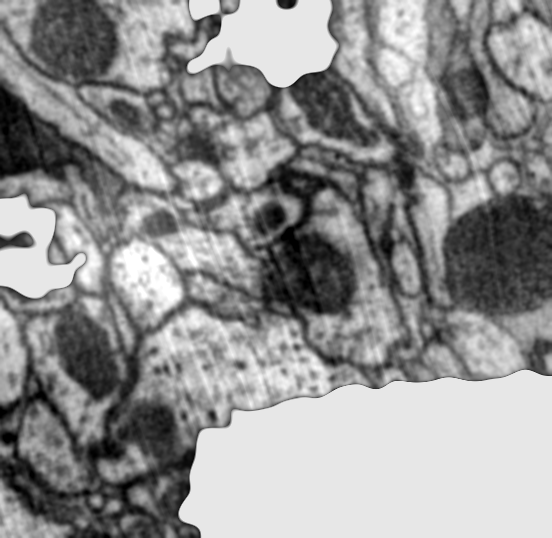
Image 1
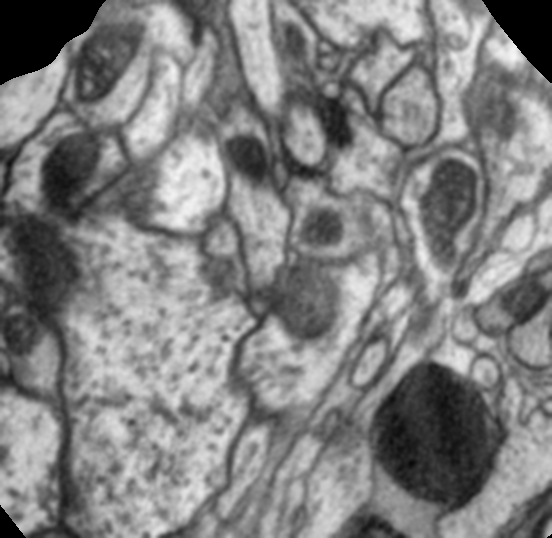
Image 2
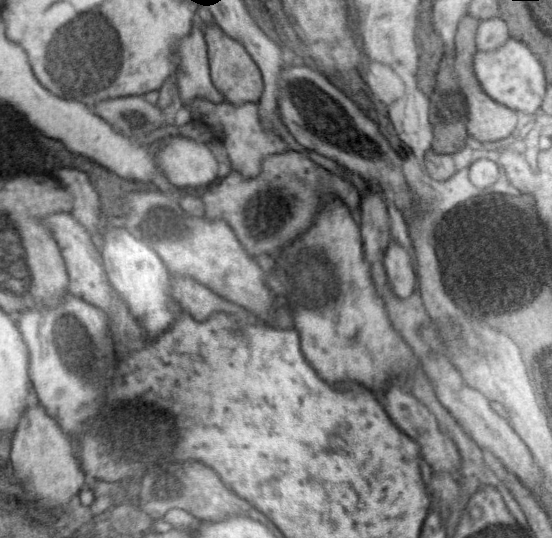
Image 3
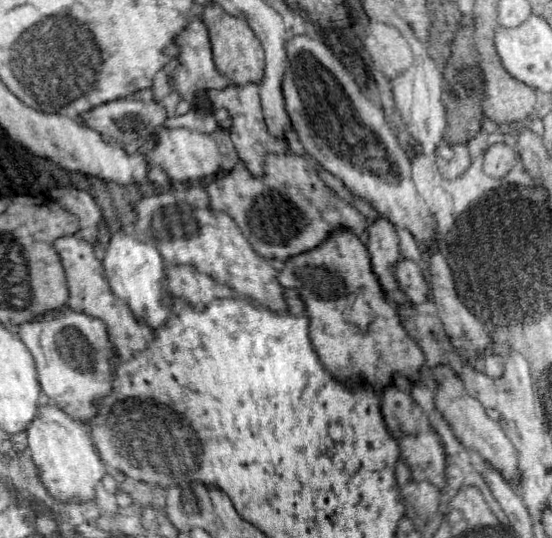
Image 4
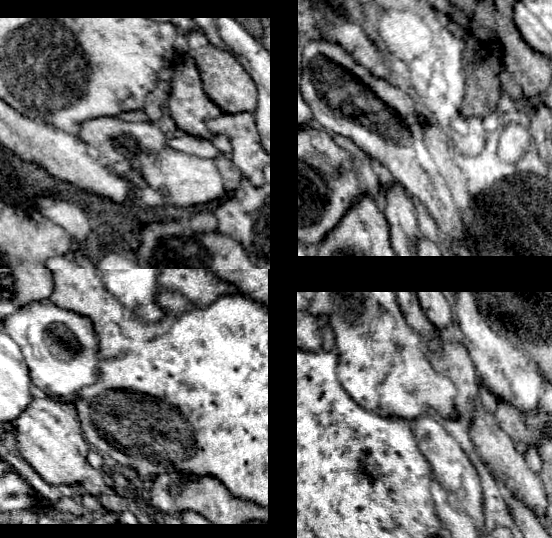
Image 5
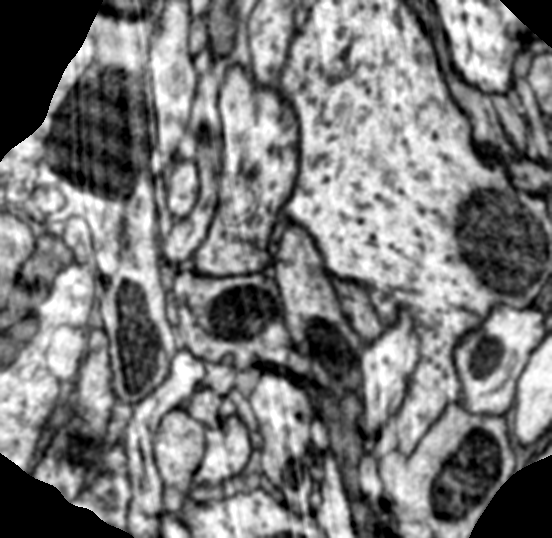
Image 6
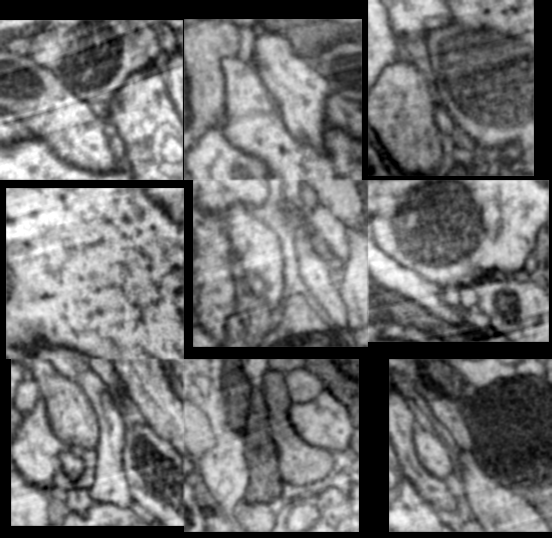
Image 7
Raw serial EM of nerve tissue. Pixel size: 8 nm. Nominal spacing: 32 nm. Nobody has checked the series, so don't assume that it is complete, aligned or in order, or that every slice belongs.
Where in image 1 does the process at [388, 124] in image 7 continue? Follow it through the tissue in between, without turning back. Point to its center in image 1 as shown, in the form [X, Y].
[41, 439]

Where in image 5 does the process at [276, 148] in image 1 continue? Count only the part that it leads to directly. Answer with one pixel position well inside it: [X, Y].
[250, 156]

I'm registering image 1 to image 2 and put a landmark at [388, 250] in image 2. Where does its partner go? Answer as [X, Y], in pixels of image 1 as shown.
[332, 180]

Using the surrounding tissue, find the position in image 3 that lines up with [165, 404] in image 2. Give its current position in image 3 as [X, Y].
[314, 444]

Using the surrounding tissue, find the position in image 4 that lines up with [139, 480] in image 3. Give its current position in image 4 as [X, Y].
[165, 486]

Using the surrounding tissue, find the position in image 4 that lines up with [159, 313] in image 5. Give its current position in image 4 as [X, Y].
[160, 313]

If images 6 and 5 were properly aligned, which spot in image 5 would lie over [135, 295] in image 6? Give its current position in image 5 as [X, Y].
[392, 135]

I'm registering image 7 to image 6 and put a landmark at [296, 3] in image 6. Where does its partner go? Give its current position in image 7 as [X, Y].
[250, 279]

